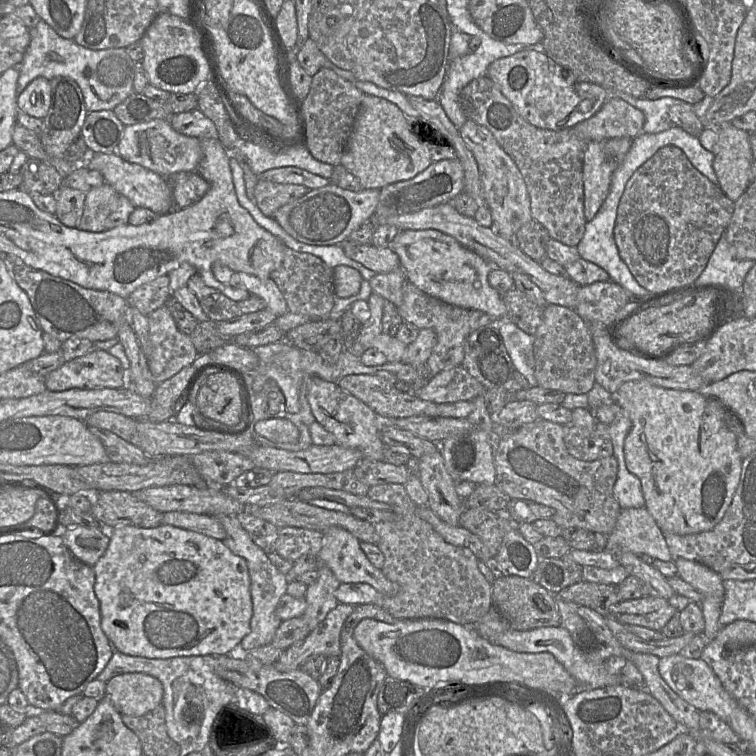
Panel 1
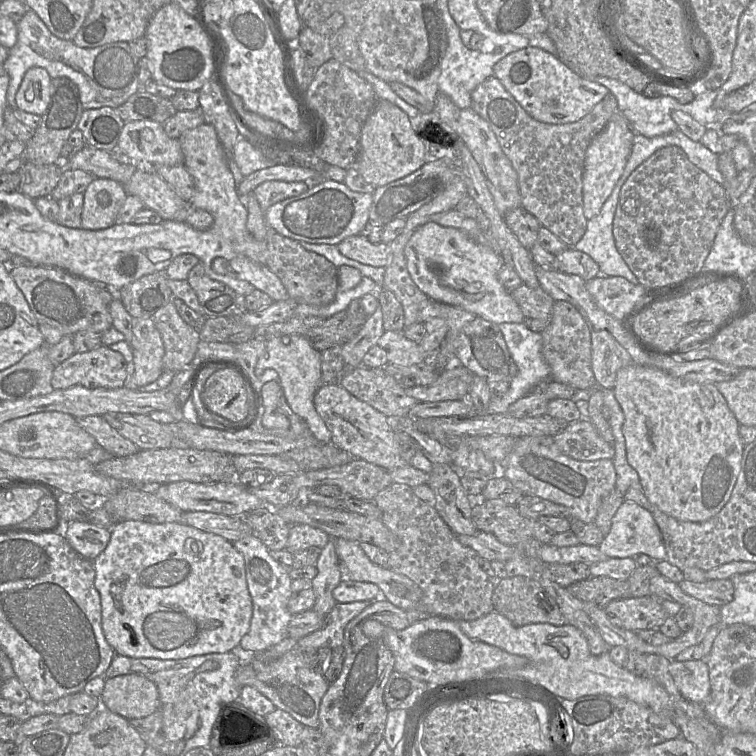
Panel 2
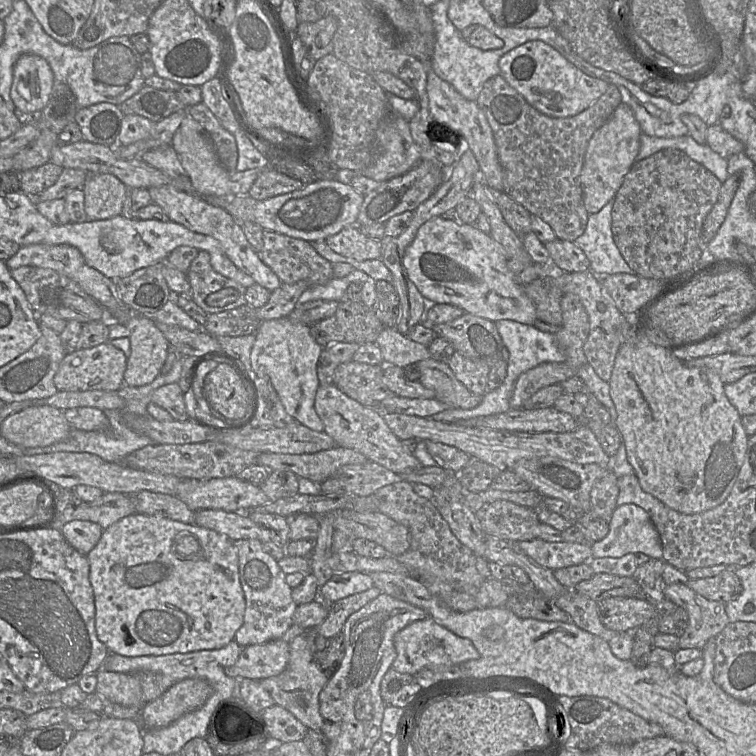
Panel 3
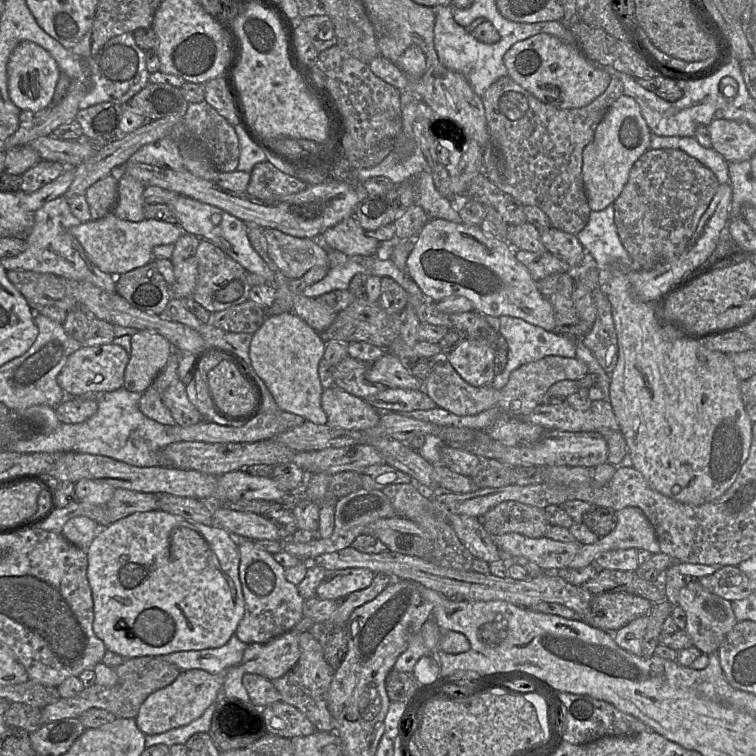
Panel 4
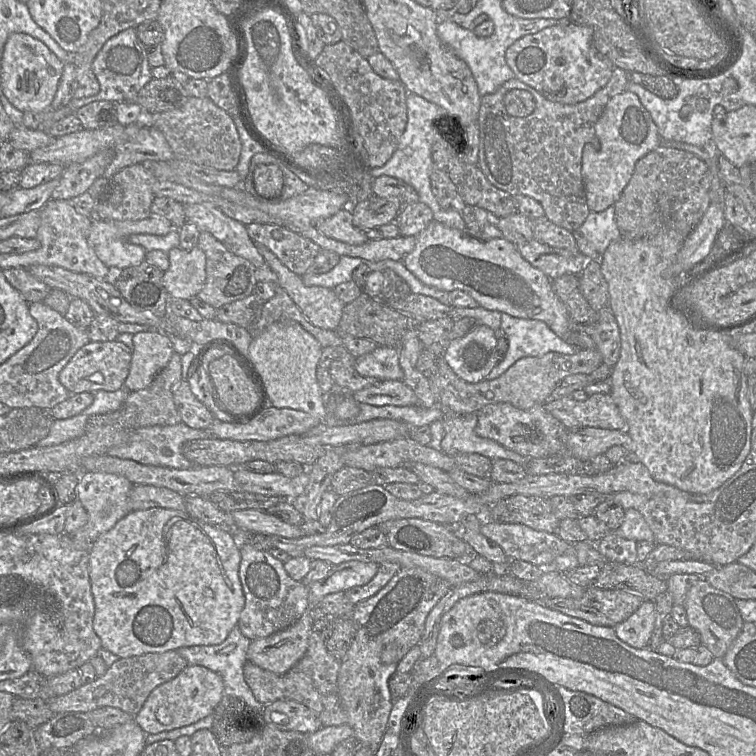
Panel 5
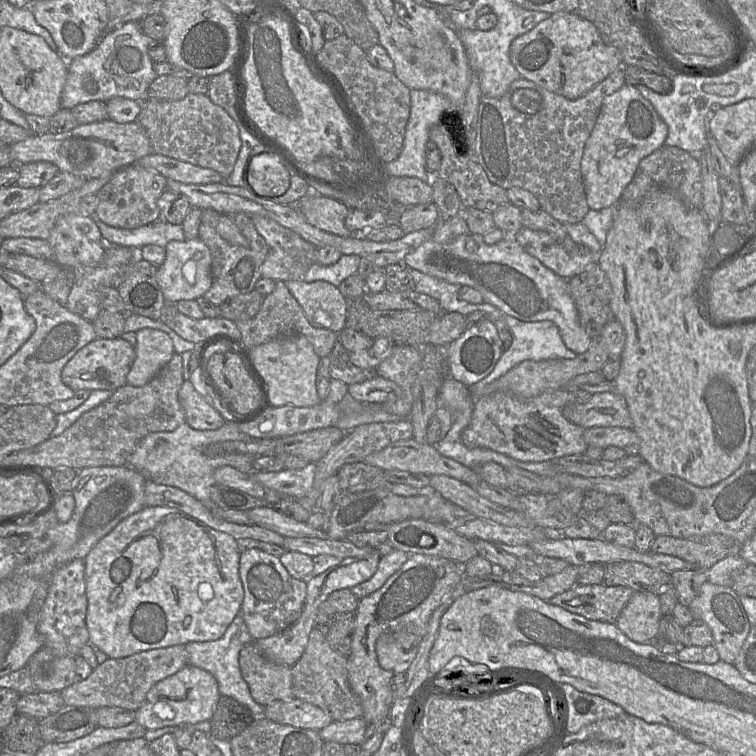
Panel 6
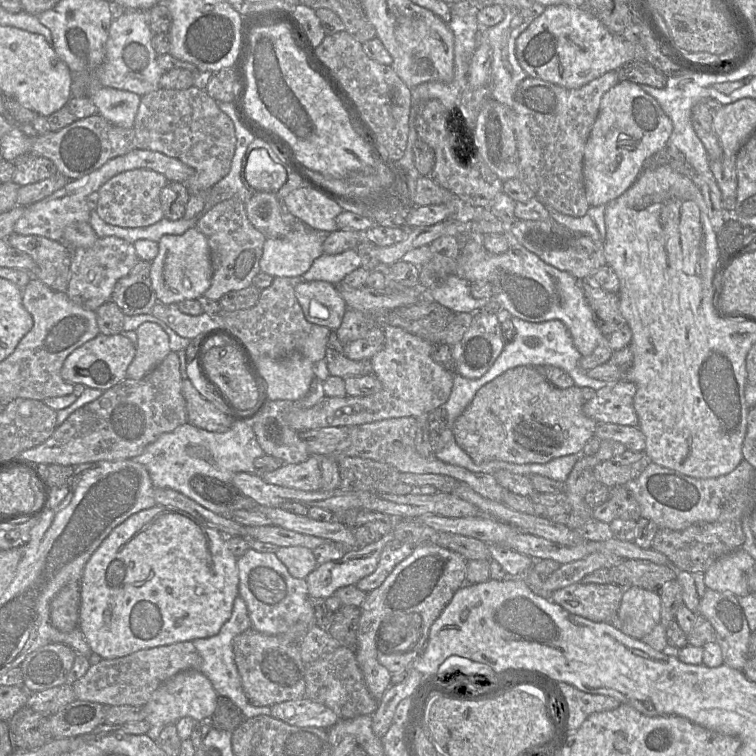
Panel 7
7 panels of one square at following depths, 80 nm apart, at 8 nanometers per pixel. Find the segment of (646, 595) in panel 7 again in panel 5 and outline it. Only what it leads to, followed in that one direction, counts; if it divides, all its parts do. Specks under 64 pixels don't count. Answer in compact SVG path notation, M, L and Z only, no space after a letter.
M644 600L640 607L626 620L614 627L617 637L634 648L649 645L656 620L655 603Z

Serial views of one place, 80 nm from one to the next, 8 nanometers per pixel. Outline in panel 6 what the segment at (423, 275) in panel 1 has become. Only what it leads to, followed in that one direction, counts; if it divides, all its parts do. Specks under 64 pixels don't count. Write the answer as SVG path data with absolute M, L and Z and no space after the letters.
M471 232L446 244L428 239L407 254L403 264L451 284L470 286L481 293L484 302L518 320L552 321L558 327L566 347L577 355L586 352L590 346L592 338L579 323L566 280L528 254L512 237L506 236L494 245L486 244L483 235Z

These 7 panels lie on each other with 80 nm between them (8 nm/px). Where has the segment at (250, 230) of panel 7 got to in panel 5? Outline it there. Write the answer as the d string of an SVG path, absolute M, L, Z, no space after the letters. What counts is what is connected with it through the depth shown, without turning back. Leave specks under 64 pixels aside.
M200 232L198 245L206 256L206 280L198 297L203 302L219 309L223 305L248 297L257 283L256 267L240 256L229 251L220 241L208 232Z

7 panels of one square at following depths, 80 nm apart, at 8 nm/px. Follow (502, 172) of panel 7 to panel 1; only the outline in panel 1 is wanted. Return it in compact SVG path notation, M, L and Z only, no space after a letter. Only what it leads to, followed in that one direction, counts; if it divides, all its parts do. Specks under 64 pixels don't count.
M487 75L470 81L459 93L459 103L466 118L489 129L515 162L529 194L532 218L548 231L552 239L576 248L583 237L587 223L583 209L582 165L588 143L574 134L573 127L551 130L529 123Z

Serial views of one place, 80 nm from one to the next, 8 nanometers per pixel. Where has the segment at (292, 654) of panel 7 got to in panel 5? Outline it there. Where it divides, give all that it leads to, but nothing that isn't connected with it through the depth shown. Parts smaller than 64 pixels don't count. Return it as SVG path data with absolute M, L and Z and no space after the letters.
M247 661L243 667L244 679L255 699L267 705L277 700L286 699L283 678L280 675L264 670Z

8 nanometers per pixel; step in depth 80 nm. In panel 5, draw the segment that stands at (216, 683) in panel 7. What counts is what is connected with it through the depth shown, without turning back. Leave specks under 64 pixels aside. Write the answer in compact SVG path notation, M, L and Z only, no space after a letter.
M236 625L221 644L182 647L176 651L187 661L188 665L203 666L219 674L224 683L224 694L244 700L260 716L265 705L255 699L243 673L244 664L248 661L247 652L251 641L242 634L239 626Z

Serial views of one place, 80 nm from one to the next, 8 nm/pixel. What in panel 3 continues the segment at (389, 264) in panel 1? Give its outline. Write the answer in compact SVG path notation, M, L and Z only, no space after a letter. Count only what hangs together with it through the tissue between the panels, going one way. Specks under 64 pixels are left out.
M357 224L344 227L325 242L336 253L357 261L380 259L384 247L384 241L365 236Z

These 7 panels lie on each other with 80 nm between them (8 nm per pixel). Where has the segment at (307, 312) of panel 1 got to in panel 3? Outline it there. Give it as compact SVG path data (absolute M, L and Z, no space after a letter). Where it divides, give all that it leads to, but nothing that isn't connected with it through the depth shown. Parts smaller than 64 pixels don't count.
M263 230L263 248L259 252L260 259L281 280L282 283L293 284L306 281L310 286L325 285L334 278L333 264L322 257L303 239L293 238L271 230Z

